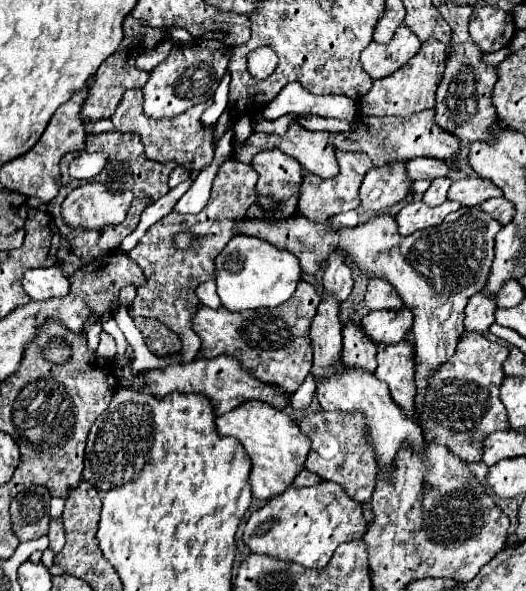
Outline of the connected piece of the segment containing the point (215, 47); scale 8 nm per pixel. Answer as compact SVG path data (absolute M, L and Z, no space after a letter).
M194 38L186 44L174 44L172 54L150 70L150 78L144 84L144 114L150 118L172 118L182 114L194 104L210 100L218 88L222 76L228 72L230 52L222 42Z

